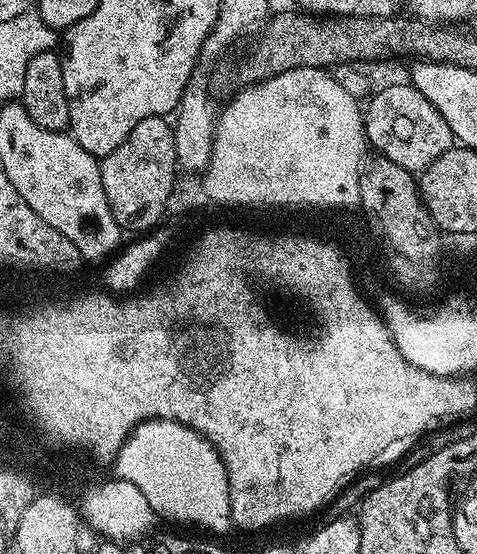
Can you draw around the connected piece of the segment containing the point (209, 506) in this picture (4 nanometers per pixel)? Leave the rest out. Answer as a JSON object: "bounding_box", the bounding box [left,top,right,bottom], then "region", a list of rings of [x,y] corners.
{"bounding_box":[112,419,233,533],"region":[[[149,419],[139,423],[118,451],[112,467],[115,478],[134,483],[140,489],[159,518],[196,525],[216,533],[226,533],[233,528],[226,466],[218,451],[191,427],[171,419]]]}

